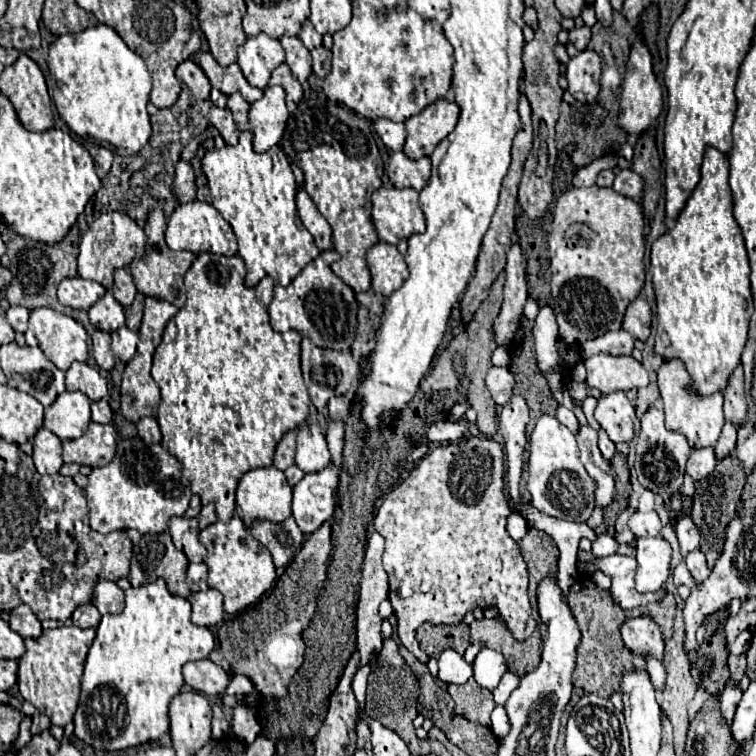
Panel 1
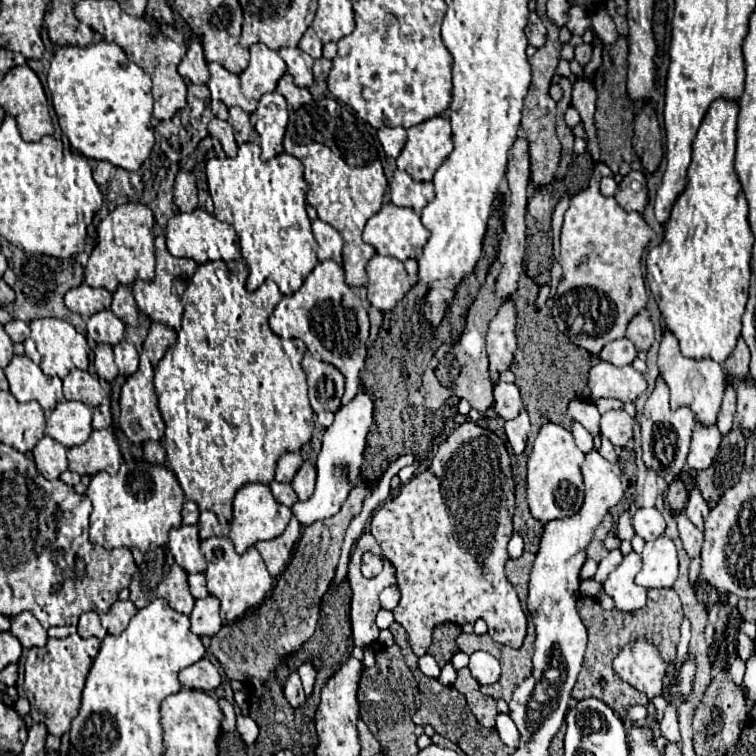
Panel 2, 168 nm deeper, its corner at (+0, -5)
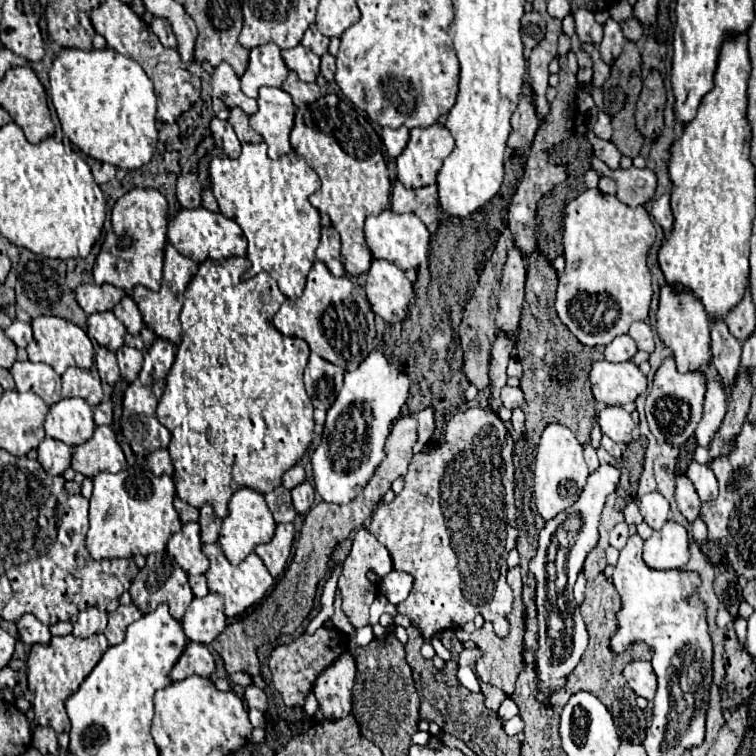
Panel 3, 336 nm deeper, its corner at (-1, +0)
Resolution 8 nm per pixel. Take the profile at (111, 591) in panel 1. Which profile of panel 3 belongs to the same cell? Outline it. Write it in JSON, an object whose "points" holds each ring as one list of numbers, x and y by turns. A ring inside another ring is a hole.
{"points":[[130,603,130,605,118,605,116,611,108,613,108,627,104,631,104,635,108,637,108,643,110,645,118,645,120,641,124,641,124,633,126,633,126,627,136,621,140,617,140,609]]}

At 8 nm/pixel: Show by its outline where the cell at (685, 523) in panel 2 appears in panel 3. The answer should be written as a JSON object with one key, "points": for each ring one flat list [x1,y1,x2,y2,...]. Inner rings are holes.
{"points":[[686,475,676,477,676,503,680,513,686,517,690,525,700,517,700,499,694,487,690,487,690,481,686,479]]}

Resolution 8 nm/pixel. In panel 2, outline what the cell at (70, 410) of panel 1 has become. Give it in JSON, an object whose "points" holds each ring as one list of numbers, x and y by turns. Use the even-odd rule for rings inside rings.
{"points":[[61,402,47,416,47,436,67,448,83,444,91,430,91,410,85,404]]}

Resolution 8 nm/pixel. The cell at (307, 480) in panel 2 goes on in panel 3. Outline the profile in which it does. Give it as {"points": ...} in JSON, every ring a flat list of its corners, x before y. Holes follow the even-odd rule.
{"points":[[308,479,292,489,292,503,298,513,306,513,314,505,314,487]]}

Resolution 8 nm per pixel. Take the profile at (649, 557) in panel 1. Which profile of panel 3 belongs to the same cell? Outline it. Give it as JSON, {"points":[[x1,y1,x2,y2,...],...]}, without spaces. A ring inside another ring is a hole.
{"points":[[674,521,666,525,644,541,644,563,656,571,680,569,688,563,688,535,686,529]]}

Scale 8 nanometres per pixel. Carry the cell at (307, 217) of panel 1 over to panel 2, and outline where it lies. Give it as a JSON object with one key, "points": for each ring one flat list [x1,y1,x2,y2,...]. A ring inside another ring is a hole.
{"points":[[313,220,313,234,319,244,317,258,319,260,333,260,333,262,341,264,341,250,343,250,341,234,321,220]]}

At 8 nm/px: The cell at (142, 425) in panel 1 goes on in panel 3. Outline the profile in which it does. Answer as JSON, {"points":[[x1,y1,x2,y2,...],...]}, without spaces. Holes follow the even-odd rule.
{"points":[[156,449,156,451,148,453,146,461,148,461,148,465,150,465,150,469,152,469,154,475,164,475,164,473,172,475,174,473,168,449]]}

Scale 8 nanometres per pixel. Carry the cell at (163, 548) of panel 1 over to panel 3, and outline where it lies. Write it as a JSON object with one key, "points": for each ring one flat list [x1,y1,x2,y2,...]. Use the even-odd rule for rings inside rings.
{"points":[[152,553,146,557,146,565,144,569,140,569,140,573,134,577,132,587,130,587,130,595,132,595,132,603,142,611,142,613,150,613,154,611,154,607,158,603,168,603,170,613,174,615,174,619,182,619,188,605,192,603,194,595,192,589,188,585,188,577,186,573,178,567,178,563,174,563,174,557,164,553]]}

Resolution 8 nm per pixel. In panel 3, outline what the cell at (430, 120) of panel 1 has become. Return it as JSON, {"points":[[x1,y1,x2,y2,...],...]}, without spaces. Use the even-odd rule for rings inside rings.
{"points":[[442,123,410,129,408,145,396,159,398,179,410,189,436,183,436,173,452,149,454,137]]}

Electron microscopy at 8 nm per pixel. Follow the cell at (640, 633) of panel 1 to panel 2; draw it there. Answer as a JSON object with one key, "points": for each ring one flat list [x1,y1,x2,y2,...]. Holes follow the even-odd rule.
{"points":[[645,640,627,644,613,660,615,676,625,680,639,692,645,692,649,700,663,694,665,668,667,666,661,660,657,648]]}

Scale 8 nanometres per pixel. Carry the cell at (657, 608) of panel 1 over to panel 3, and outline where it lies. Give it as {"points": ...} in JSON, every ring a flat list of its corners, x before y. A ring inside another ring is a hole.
{"points":[[598,575,594,581,588,581,586,585,586,593,584,593,584,601,580,605,580,613,586,621,588,633,590,633,590,645,586,649,586,655,582,655,582,663,578,663,578,667,574,669,574,675,570,675,570,679,566,681,566,687,562,687,562,691,558,691,558,695,554,695,554,709,562,709,568,699,578,693,578,691,588,691,592,695,596,695,612,713,614,723,618,727,618,735,624,743,642,743,644,735,642,735,642,715,638,715,638,705,636,705,636,693,628,687,626,679,622,677,622,667,628,661,652,659,652,649,644,643,632,643,632,647,622,653,616,655,610,647,610,639,618,629,618,611,622,609,622,601,618,591,606,581,604,575]]}

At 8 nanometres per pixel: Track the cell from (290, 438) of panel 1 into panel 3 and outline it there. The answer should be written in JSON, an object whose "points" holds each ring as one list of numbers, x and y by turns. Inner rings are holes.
{"points":[[296,463,294,467,290,467,290,469,282,475,282,485,284,485,286,489,292,489,292,487,296,487,298,483,302,483,302,479,306,479,304,467,302,467,300,463]]}

